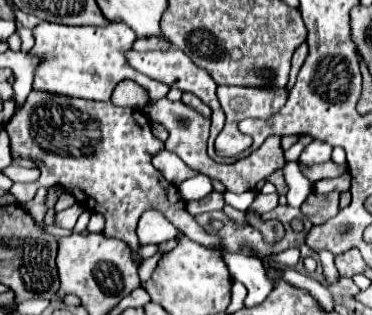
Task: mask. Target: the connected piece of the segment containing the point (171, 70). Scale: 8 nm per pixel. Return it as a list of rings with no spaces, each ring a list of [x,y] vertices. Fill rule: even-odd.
[[[171,47],[169,51],[147,51],[147,53],[139,53],[139,51],[135,51],[135,49],[127,49],[127,51],[125,51],[125,59],[127,59],[127,63],[129,63],[133,69],[137,69],[139,73],[143,73],[143,75],[155,79],[155,81],[161,81],[161,83],[165,83],[165,85],[171,87],[171,89],[179,89],[179,91],[183,91],[183,93],[193,93],[193,95],[197,95],[205,105],[209,105],[209,107],[211,107],[209,157],[211,157],[213,161],[217,161],[217,163],[233,161],[233,159],[225,159],[225,157],[215,155],[215,149],[213,149],[213,141],[215,141],[215,137],[221,133],[221,129],[223,129],[223,125],[225,125],[225,113],[223,113],[223,109],[221,109],[219,101],[217,101],[217,95],[215,95],[215,87],[217,87],[217,85],[215,85],[215,81],[209,77],[209,73],[205,73],[203,69],[197,69],[197,67],[193,65],[193,61],[189,61],[189,57],[187,57],[185,53],[181,53],[179,49],[173,49],[173,47]]]

